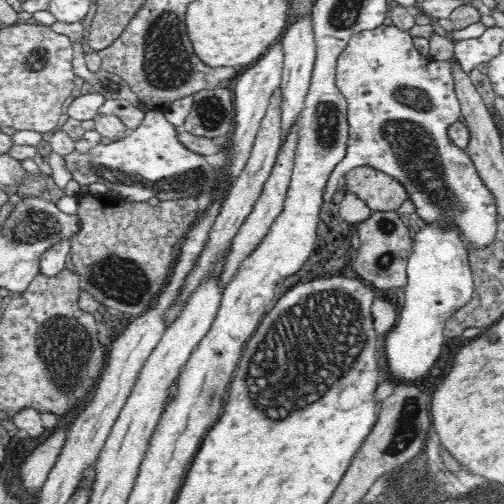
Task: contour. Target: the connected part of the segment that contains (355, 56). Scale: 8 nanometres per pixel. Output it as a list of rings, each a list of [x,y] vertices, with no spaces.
[[[394,25],[352,35],[336,70],[336,85],[347,102],[347,154],[335,166],[323,200],[330,202],[342,177],[354,167],[368,165],[394,176],[406,188],[424,222],[454,223],[472,252],[472,248],[492,244],[498,212],[494,197],[476,175],[465,150],[448,139],[448,128],[462,117],[450,65],[449,60],[436,61],[420,54],[408,31]]]

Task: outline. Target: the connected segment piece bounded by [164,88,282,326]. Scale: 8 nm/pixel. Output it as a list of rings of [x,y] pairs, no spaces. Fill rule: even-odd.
[[[279,88],[273,92],[269,100],[267,112],[262,120],[251,156],[248,159],[248,162],[246,162],[246,166],[244,166],[244,170],[242,170],[240,177],[235,181],[235,184],[231,187],[228,196],[226,196],[226,200],[224,200],[222,204],[220,214],[218,214],[218,218],[216,218],[216,222],[214,222],[214,226],[212,226],[212,232],[210,232],[210,243],[208,249],[202,254],[200,260],[198,260],[198,264],[196,264],[194,272],[188,276],[186,286],[184,286],[182,294],[178,296],[178,302],[176,302],[172,308],[168,308],[168,312],[166,312],[166,316],[164,316],[166,326],[168,326],[177,317],[177,314],[181,311],[186,299],[189,298],[192,291],[195,291],[199,282],[204,277],[207,277],[207,272],[211,269],[213,262],[226,252],[226,248],[228,248],[228,246],[231,246],[231,240],[238,232],[240,225],[246,220],[246,217],[250,212],[252,212],[254,203],[258,200],[258,197],[264,189],[265,183],[268,181],[268,178],[272,173],[280,152],[280,131],[282,131],[282,123],[280,123],[280,120],[282,120],[282,117],[280,117],[281,96],[282,91]]]

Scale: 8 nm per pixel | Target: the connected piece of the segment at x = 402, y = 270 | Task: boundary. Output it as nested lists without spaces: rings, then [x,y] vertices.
[[[374,211],[364,222],[354,225],[359,234],[360,247],[352,268],[364,283],[378,290],[400,288],[407,283],[407,262],[412,254],[410,231],[398,217],[397,211]]]

